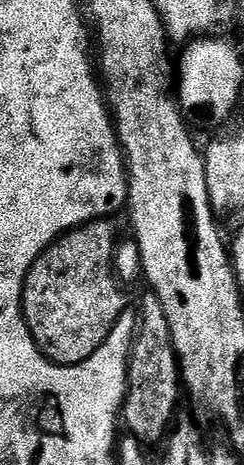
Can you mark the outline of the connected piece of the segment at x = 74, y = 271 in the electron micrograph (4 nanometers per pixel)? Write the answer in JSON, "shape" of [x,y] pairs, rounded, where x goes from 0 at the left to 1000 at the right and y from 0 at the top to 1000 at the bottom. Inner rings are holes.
{"shape":[[[455,471],[377,473],[336,488],[299,490],[262,510],[242,512],[225,525],[213,525],[172,548],[160,551],[143,572],[127,574],[111,585],[111,596],[98,602],[94,619],[94,662],[98,688],[111,692],[131,725],[139,725],[160,753],[201,776],[238,785],[320,785],[348,776],[369,763],[385,761],[418,735],[447,725],[451,710],[480,697],[480,684],[496,673],[520,669],[516,637],[492,626],[496,609],[471,589],[471,553],[475,553],[475,490],[459,482]]]}

